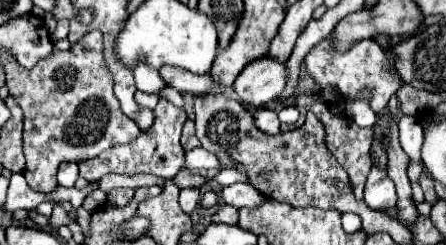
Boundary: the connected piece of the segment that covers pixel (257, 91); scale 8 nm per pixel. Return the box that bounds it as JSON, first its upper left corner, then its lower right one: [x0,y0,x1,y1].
[233,57,285,109]

